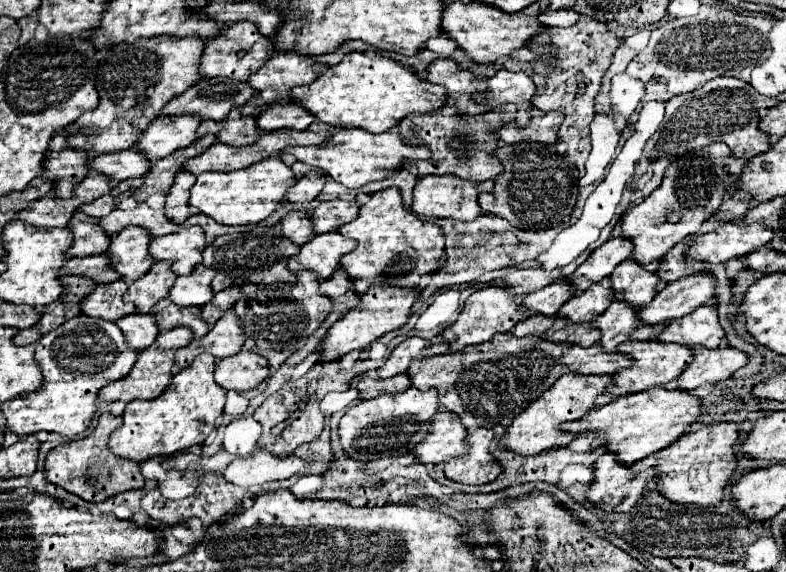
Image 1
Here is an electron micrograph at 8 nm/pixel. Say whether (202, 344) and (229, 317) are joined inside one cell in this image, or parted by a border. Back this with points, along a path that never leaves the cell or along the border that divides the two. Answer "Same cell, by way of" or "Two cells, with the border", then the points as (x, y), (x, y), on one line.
Same cell, by way of (217, 329)

